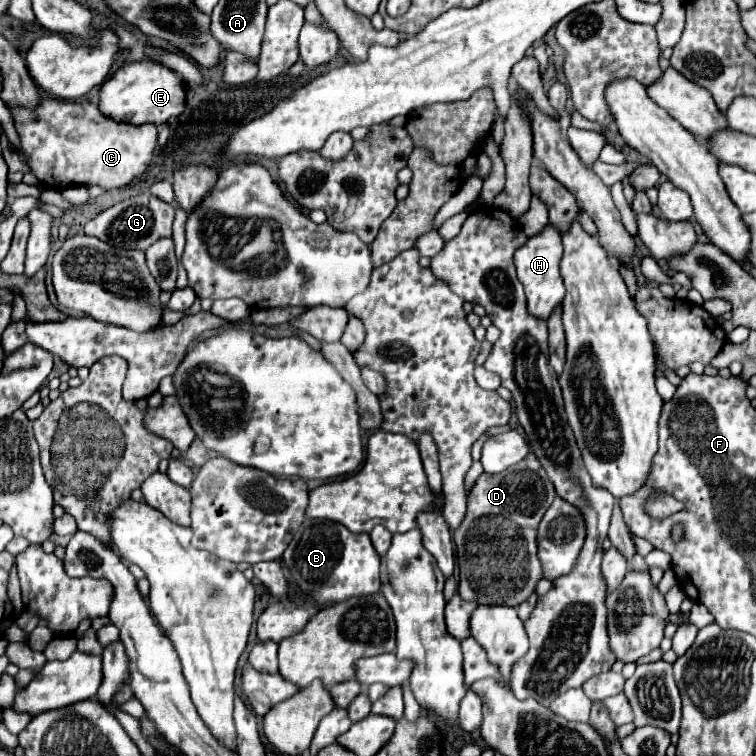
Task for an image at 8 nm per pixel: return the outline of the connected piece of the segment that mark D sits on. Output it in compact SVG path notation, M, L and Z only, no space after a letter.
M532 452L500 474L482 474L478 478L468 496L466 518L452 534L460 568L458 594L464 600L514 608L534 592L542 574L536 556L536 528L554 496L554 486Z

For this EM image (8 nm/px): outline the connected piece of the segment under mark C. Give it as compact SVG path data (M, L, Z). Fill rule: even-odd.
M46 98L30 112L24 108L10 110L24 152L30 156L28 166L36 178L54 190L64 190L82 182L102 186L106 190L124 188L134 178L142 176L156 148L158 130L154 124L130 126L104 118L92 102L62 102Z

